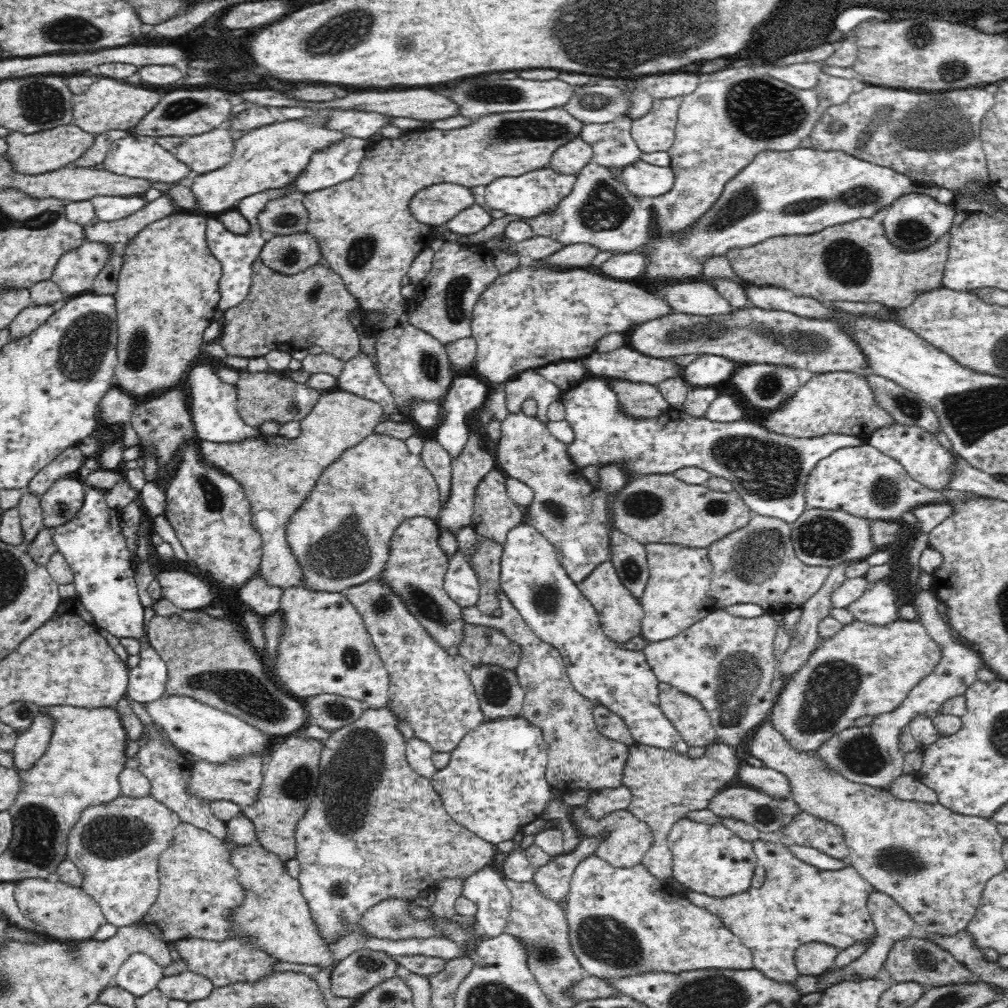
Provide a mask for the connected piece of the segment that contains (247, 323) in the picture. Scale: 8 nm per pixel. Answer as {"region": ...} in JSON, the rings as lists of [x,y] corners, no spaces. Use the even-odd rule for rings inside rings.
{"region":[[[258,257],[253,262],[251,288],[248,297],[240,304],[226,310],[222,324],[222,334],[217,342],[226,354],[242,358],[266,356],[268,351],[283,350],[289,353],[304,350],[310,346],[322,346],[324,353],[333,354],[344,361],[358,356],[360,350],[359,328],[352,325],[355,311],[360,311],[359,302],[346,289],[342,277],[329,266],[314,264],[298,274],[285,275],[272,270]]]}

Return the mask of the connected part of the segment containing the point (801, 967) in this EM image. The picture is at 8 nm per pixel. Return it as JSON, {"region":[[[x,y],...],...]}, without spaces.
{"region":[[[810,942],[795,950],[794,962],[801,975],[818,975],[834,966],[839,950],[823,942]]]}

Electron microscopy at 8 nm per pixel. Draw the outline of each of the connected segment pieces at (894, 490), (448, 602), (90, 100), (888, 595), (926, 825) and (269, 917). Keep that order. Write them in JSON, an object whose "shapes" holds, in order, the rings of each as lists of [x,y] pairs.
{"shapes":[[[[868,442],[835,450],[812,469],[806,483],[807,509],[845,510],[870,520],[900,520],[904,512],[920,504],[947,504],[974,494],[952,489],[930,490],[916,482],[894,458]]],[[[426,517],[405,520],[395,530],[390,556],[379,578],[383,578],[407,604],[408,610],[422,623],[424,629],[454,657],[466,638],[465,618],[462,607],[456,604],[444,590],[444,577],[448,570],[448,556],[438,545],[440,526]]],[[[108,77],[99,78],[86,92],[73,95],[74,125],[90,134],[99,135],[108,130],[130,130],[160,102],[160,94],[154,90],[122,84],[122,80],[116,82]]],[[[884,579],[868,586],[868,590],[848,610],[857,621],[884,626],[900,618],[896,595]]],[[[768,721],[760,724],[756,730],[749,751],[751,756],[762,761],[763,767],[778,770],[788,777],[793,799],[802,811],[843,830],[850,864],[876,891],[888,893],[925,934],[930,934],[929,937],[954,936],[964,931],[970,919],[976,915],[986,883],[1007,869],[1001,851],[1004,838],[991,819],[955,813],[938,801],[900,800],[887,789],[850,782],[825,766],[815,753],[792,749]]],[[[258,842],[231,849],[231,864],[239,870],[240,882],[247,890],[244,904],[236,913],[231,914],[231,924],[236,921],[236,925],[240,927],[240,934],[238,927],[235,928],[234,937],[239,939],[255,936],[259,946],[278,960],[317,966],[331,976],[340,960],[334,960],[330,944],[318,932],[310,905],[302,896],[300,881],[288,873],[285,861]]]]}

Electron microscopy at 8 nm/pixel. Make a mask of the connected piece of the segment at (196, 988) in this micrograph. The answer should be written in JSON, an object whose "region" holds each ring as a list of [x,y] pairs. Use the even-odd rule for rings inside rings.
{"region":[[[190,971],[178,973],[171,977],[165,976],[157,988],[172,999],[185,1000],[186,1002],[208,998],[215,989],[212,981],[206,976]]]}

